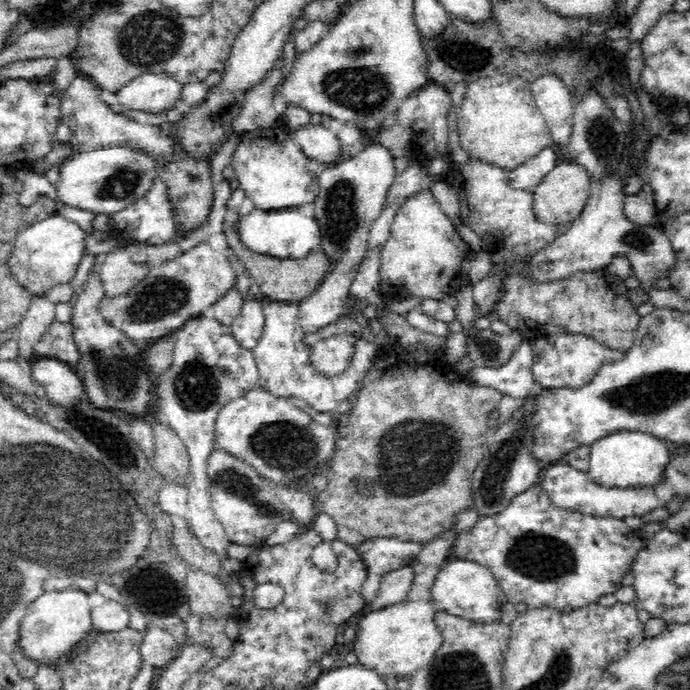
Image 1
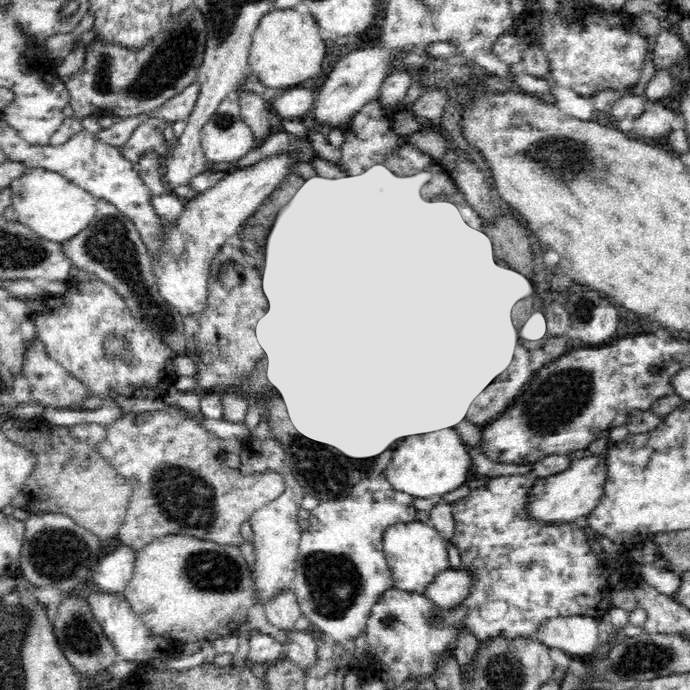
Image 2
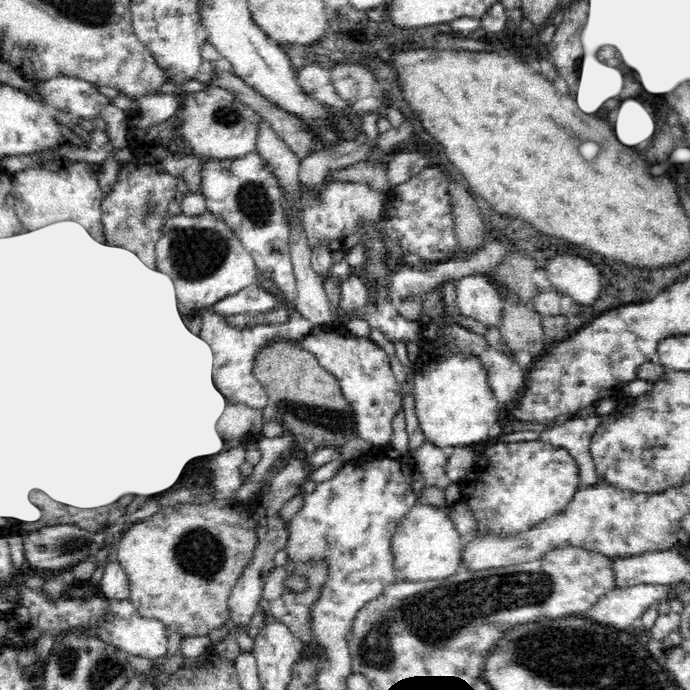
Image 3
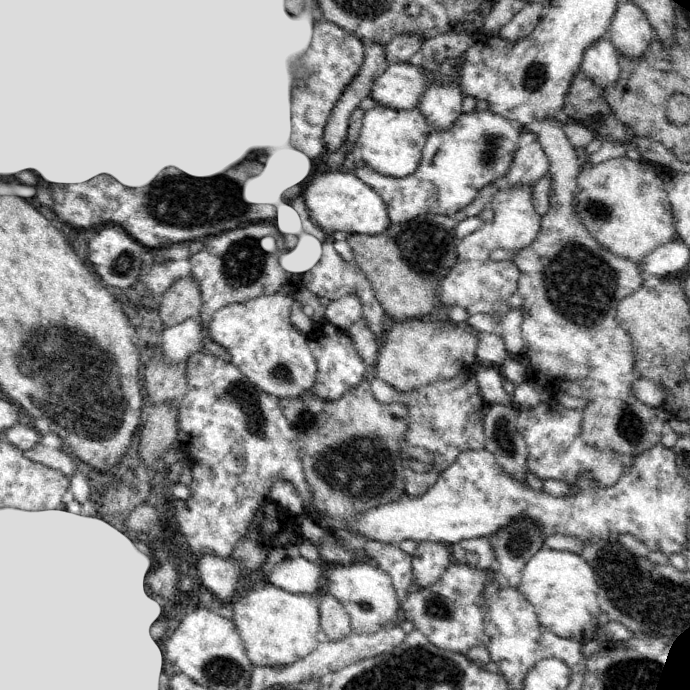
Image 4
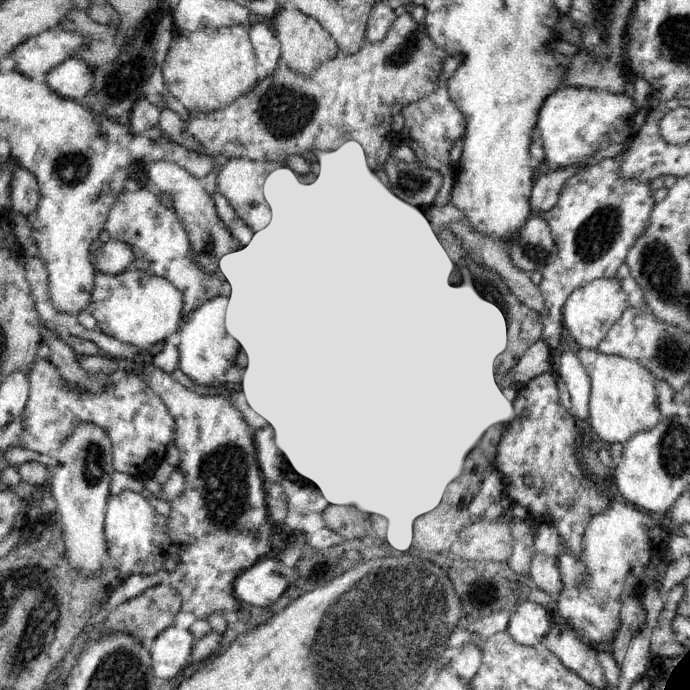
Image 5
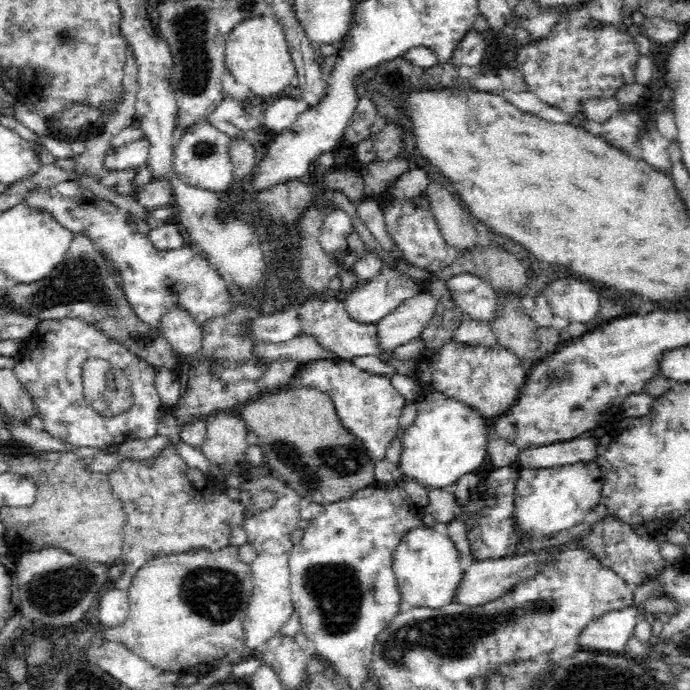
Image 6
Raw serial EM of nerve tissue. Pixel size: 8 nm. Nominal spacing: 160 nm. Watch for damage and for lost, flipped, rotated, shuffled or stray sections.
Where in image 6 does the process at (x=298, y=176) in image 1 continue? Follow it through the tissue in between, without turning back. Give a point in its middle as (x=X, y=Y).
(x=428, y=565)

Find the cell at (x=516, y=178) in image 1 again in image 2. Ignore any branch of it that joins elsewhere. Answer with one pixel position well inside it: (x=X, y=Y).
(x=114, y=573)

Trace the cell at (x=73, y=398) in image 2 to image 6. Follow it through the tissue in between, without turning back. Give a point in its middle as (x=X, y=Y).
(x=8, y=389)

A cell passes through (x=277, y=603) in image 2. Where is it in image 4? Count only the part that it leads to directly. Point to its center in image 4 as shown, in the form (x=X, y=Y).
(x=530, y=163)

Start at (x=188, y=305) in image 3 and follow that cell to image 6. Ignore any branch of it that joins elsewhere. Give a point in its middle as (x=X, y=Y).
(x=153, y=279)

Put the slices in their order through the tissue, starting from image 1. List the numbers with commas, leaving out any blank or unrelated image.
1, 5, 4, 2, 6, 3

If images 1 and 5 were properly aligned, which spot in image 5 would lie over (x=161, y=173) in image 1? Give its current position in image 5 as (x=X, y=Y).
(x=107, y=407)

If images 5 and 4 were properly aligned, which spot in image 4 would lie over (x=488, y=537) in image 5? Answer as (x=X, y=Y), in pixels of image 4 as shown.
(x=146, y=467)

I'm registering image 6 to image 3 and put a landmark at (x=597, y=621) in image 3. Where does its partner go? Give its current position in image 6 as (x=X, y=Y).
(x=600, y=650)

